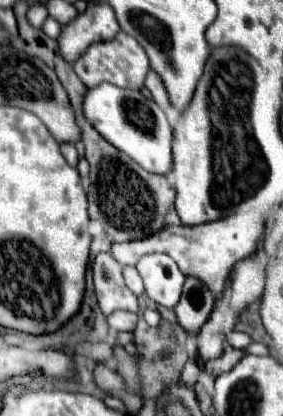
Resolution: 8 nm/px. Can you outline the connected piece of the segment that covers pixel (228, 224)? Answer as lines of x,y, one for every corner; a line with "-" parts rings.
241,212
241,214
231,214
225,220
217,220
211,224
201,224
201,226
167,226
163,232
157,232
155,236
131,244
113,244
111,254
123,264
123,266
135,266
141,256
161,252
171,256
181,272
185,276
195,276
201,284
205,284
215,298
219,298
225,290
225,282
233,270
233,266
239,260
253,258
267,234
265,226
265,214
259,212

